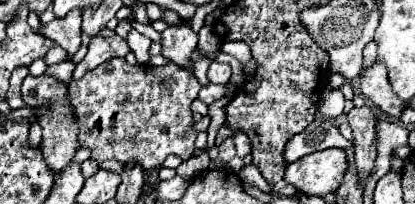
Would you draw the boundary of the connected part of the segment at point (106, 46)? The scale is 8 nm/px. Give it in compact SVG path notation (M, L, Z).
M117 34L111 36L111 38L103 38L103 36L93 38L91 44L89 44L87 56L77 64L77 68L73 72L73 80L79 80L85 72L97 68L99 64L103 64L103 62L107 62L107 60L111 60L115 56L123 58L127 52L129 52L127 42Z

